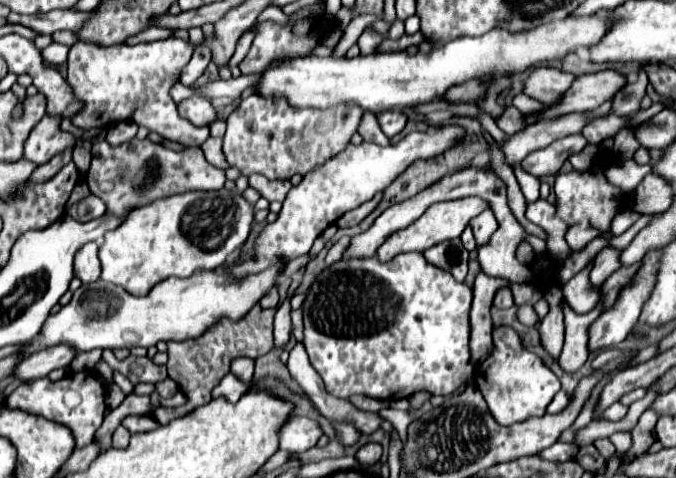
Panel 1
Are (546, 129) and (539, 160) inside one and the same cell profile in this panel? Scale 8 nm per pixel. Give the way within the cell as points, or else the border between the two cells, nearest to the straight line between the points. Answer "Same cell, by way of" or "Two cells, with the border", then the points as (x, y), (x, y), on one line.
Two cells, with the border (520, 164), (530, 153), (538, 151), (538, 149), (544, 149), (544, 147), (553, 143), (556, 139), (562, 139), (562, 137), (582, 132)

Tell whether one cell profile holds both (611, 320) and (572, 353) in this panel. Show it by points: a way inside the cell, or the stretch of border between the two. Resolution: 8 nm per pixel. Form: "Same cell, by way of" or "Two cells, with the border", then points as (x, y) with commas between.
Two cells, with the border (591, 356), (589, 354), (587, 346), (588, 327), (596, 319), (598, 319), (601, 313)

